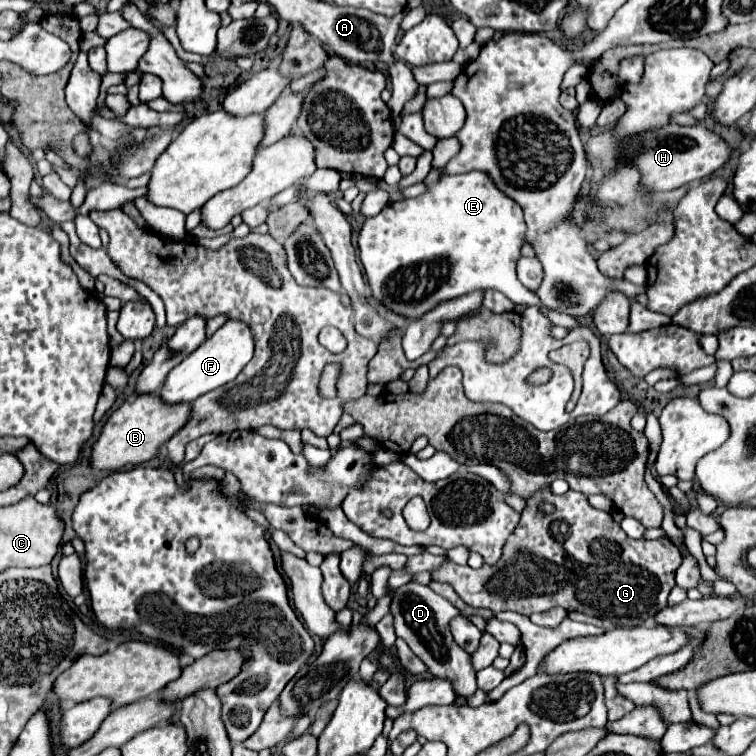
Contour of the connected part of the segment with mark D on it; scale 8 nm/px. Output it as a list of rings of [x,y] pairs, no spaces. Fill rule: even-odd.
[[[410,581],[398,589],[392,591],[392,603],[390,613],[394,615],[394,631],[398,637],[402,637],[410,649],[424,661],[432,677],[446,679],[454,683],[454,691],[458,697],[470,699],[478,687],[476,687],[476,671],[472,667],[470,655],[456,647],[448,623],[452,617],[460,615],[460,611],[444,597],[436,595],[428,585],[422,585],[418,581]]]

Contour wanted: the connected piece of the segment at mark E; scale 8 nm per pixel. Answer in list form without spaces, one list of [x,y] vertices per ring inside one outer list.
[[[484,171],[440,175],[426,193],[388,203],[378,215],[368,217],[358,235],[370,295],[396,315],[416,321],[444,301],[472,291],[496,289],[512,303],[540,307],[552,323],[568,331],[580,322],[565,313],[546,309],[516,277],[516,263],[526,245],[522,207],[502,193]]]

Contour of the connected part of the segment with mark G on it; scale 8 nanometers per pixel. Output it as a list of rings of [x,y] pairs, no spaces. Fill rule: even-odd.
[[[550,485],[538,489],[526,499],[526,507],[516,527],[514,539],[516,545],[504,547],[504,559],[500,559],[496,567],[482,565],[480,569],[472,569],[468,565],[456,565],[448,561],[440,567],[440,571],[432,573],[432,579],[452,585],[464,603],[472,607],[490,607],[494,613],[516,611],[528,617],[532,613],[542,613],[560,605],[566,611],[580,611],[586,615],[596,615],[600,619],[610,619],[612,623],[622,627],[630,627],[642,625],[666,607],[666,597],[676,585],[674,573],[682,563],[682,555],[670,543],[670,539],[630,539],[610,513],[594,509],[582,493],[568,491],[564,495],[554,495]],[[542,501],[552,503],[556,511],[552,515],[540,513],[538,503]]]

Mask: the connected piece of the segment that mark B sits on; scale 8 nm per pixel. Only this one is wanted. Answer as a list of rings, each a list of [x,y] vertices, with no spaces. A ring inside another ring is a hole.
[[[142,393],[136,395],[134,401],[124,401],[106,421],[102,427],[100,439],[92,447],[92,467],[96,469],[122,469],[122,467],[132,467],[144,461],[150,461],[156,457],[160,445],[168,443],[190,419],[192,405],[190,403],[164,403],[160,395],[152,393]]]

